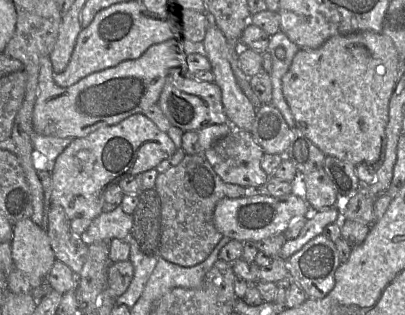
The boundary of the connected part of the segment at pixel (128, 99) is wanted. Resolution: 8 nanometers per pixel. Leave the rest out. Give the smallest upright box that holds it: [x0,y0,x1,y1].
[32,31,202,138]

